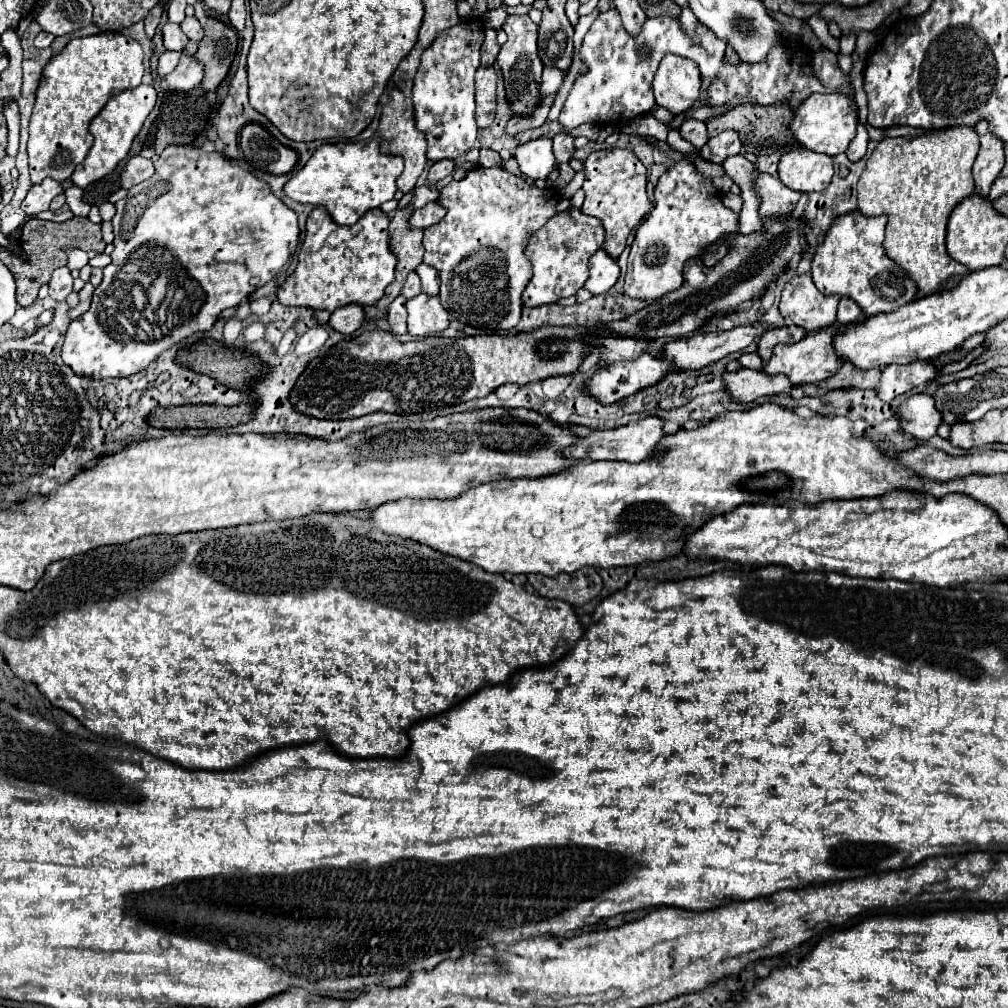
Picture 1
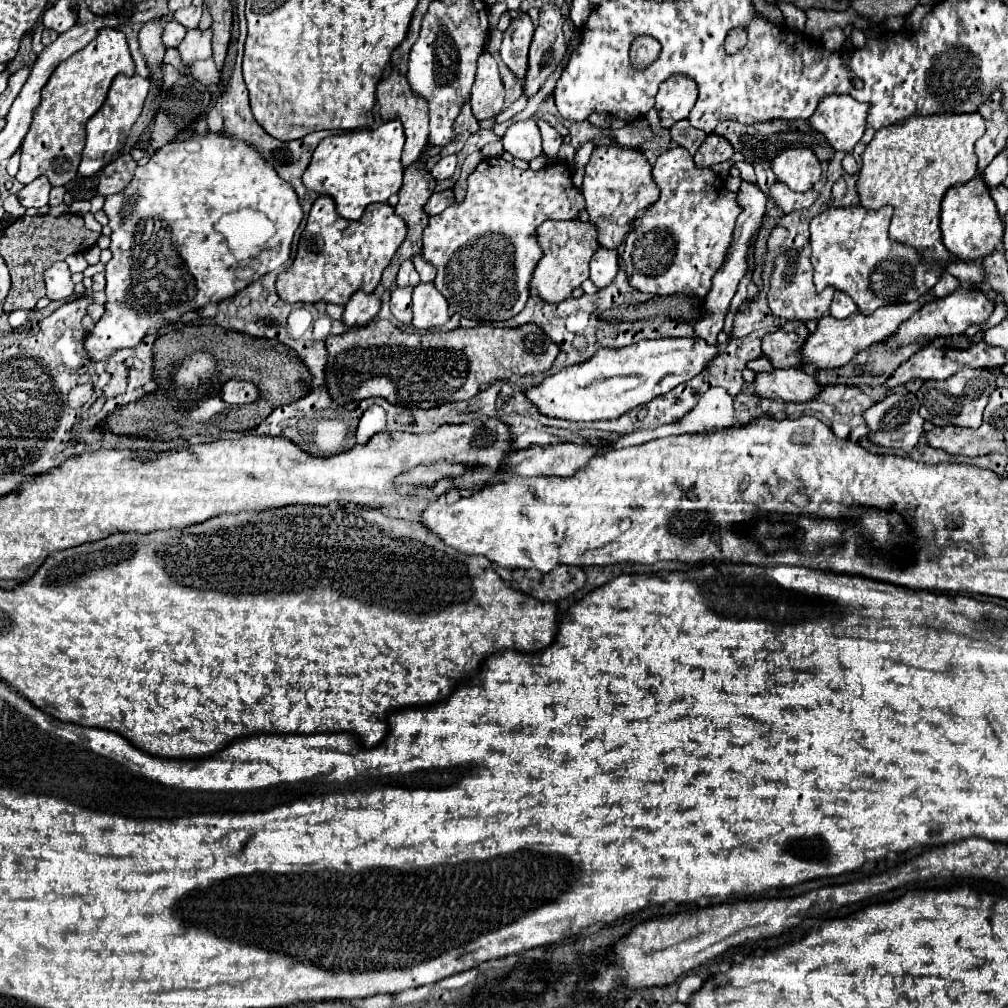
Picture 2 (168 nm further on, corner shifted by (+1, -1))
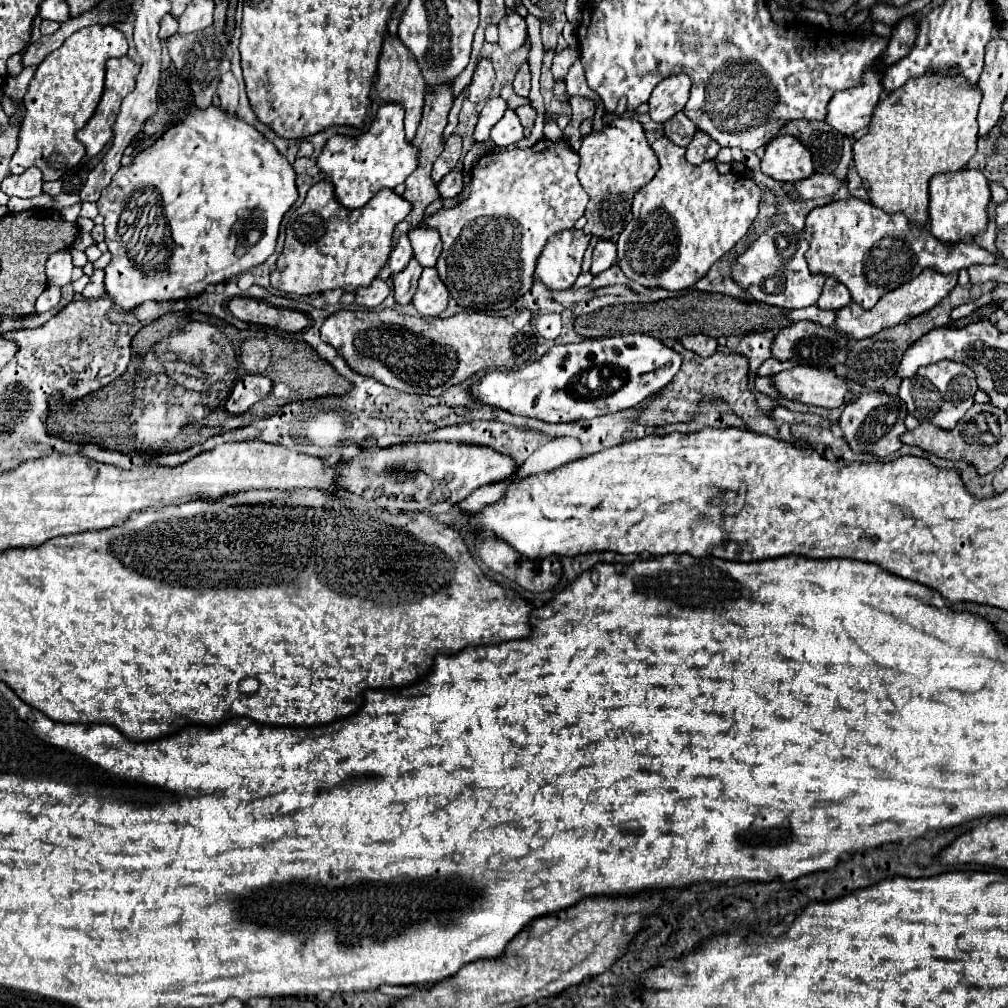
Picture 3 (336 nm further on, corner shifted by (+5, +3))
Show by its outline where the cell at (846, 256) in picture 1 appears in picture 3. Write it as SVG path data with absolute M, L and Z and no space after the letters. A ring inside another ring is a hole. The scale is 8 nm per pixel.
M856 197L816 207L812 213L808 213L802 233L810 245L806 251L810 271L816 275L822 273L836 277L842 285L848 287L854 303L864 309L872 309L882 295L918 277L924 269L952 273L970 265L990 265L998 261L998 257L978 247L974 241L960 241L956 245L944 243L932 237L928 229L910 225L902 213L888 215L870 201Z

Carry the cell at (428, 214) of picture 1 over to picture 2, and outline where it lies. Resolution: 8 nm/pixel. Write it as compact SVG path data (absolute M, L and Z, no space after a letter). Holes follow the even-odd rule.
M444 189L444 191L438 191L430 197L428 201L428 207L425 207L426 213L431 216L442 213L446 207L450 207L454 203L454 191L452 189Z

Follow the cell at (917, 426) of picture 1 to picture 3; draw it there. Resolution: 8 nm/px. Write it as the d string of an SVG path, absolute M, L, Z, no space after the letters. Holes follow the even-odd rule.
M872 391L872 393L860 395L854 403L846 405L846 409L840 415L840 427L852 451L866 451L866 453L884 457L902 447L900 435L906 431L906 425L904 425L906 415L908 415L908 409L898 395Z

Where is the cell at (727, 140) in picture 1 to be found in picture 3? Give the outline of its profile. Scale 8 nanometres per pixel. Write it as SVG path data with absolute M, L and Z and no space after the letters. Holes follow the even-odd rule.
M696 131L694 133L694 139L692 143L688 145L686 149L686 159L692 163L692 165L700 165L704 161L710 161L718 155L720 151L720 145L716 141L712 141L706 133L702 131Z

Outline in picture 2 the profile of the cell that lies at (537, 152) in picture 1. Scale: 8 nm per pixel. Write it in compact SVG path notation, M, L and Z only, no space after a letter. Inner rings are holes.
M534 119L526 121L516 121L512 123L504 137L502 137L504 151L512 153L518 159L532 161L542 153L542 139L540 139L540 129Z

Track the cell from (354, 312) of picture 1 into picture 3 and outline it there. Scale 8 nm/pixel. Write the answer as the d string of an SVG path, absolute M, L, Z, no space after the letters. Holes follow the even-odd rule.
M376 277L370 287L360 287L360 289L356 291L354 303L356 303L358 307L362 307L362 309L374 309L374 307L378 307L378 305L388 297L388 293L390 293L388 285L386 285L382 279Z

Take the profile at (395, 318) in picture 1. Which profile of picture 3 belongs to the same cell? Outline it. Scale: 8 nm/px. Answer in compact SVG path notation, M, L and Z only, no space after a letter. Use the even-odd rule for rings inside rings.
M412 259L410 265L408 265L404 271L400 271L400 273L396 273L396 275L392 277L392 283L394 283L394 301L396 301L396 305L404 307L404 305L408 305L408 303L412 301L412 295L414 295L414 291L416 291L420 273L422 273L420 263L418 263L416 259Z

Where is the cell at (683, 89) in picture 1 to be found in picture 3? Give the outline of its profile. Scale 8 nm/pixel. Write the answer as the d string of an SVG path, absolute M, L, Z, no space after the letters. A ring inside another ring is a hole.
M684 73L660 81L648 99L650 119L656 123L664 123L670 117L674 117L678 111L684 109L688 93L690 93L690 77Z

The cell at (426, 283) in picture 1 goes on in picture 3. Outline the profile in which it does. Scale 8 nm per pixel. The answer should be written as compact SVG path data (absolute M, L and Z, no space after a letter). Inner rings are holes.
M414 229L412 233L408 233L408 239L412 243L414 249L414 259L422 265L422 267L434 267L440 251L442 251L442 241L438 237L438 233L434 229Z

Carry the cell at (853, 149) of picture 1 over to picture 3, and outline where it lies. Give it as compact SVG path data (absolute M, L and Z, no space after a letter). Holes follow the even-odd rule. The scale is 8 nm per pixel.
M850 165L850 169L848 169L846 181L848 181L848 189L850 189L852 197L858 197L858 199L868 199L866 189L862 187L862 181L860 181L860 177L858 177L858 173L856 173L856 169L854 169L852 165Z

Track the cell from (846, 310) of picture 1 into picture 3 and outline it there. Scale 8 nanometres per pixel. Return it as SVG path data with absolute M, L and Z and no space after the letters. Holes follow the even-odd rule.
M828 277L826 279L826 285L824 285L824 293L820 295L820 301L816 303L820 309L828 309L828 311L836 311L836 309L842 309L846 305L852 303L852 297L850 297L850 291L834 277Z

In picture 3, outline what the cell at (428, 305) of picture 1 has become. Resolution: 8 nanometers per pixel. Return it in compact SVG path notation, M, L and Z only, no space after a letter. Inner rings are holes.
M424 269L418 281L418 289L412 297L412 305L416 307L420 317L438 317L448 305L450 293L446 285L436 277L436 269Z

